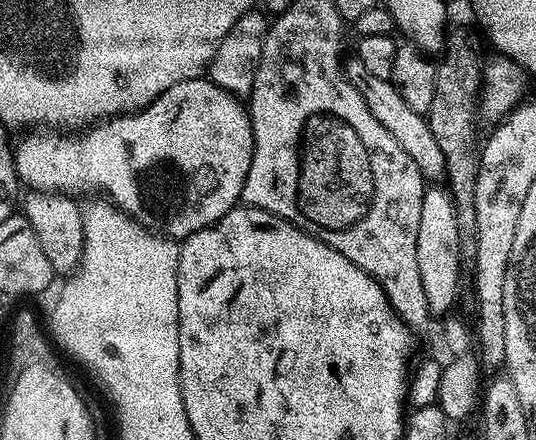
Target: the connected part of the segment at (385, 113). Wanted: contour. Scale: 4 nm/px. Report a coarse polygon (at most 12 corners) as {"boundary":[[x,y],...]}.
{"boundary":[[354,56],[344,75],[425,179],[447,168],[427,117]]}

